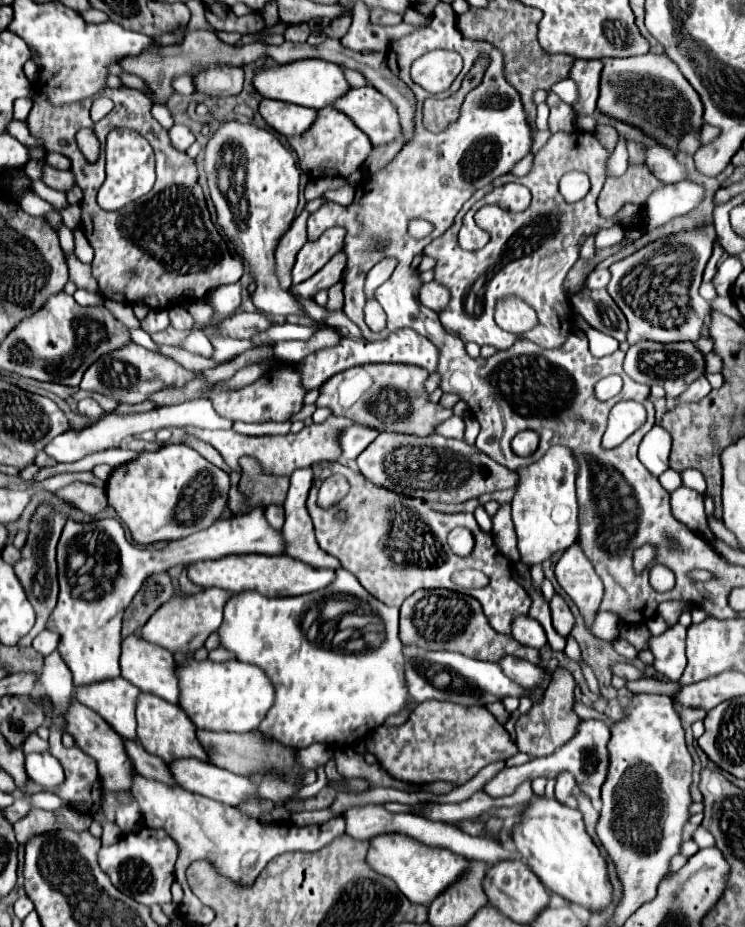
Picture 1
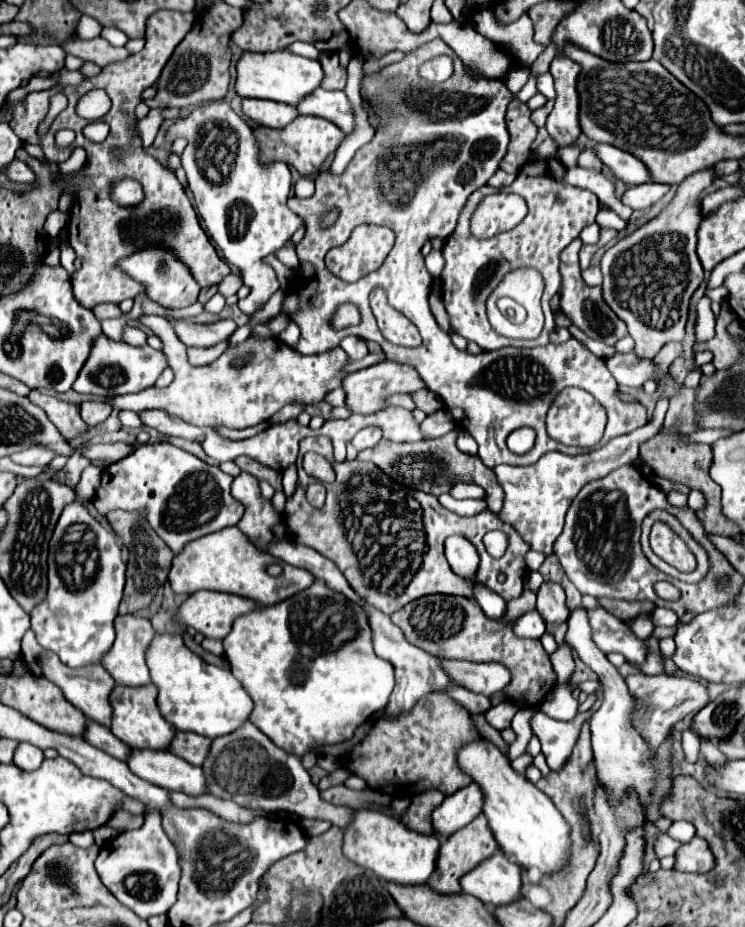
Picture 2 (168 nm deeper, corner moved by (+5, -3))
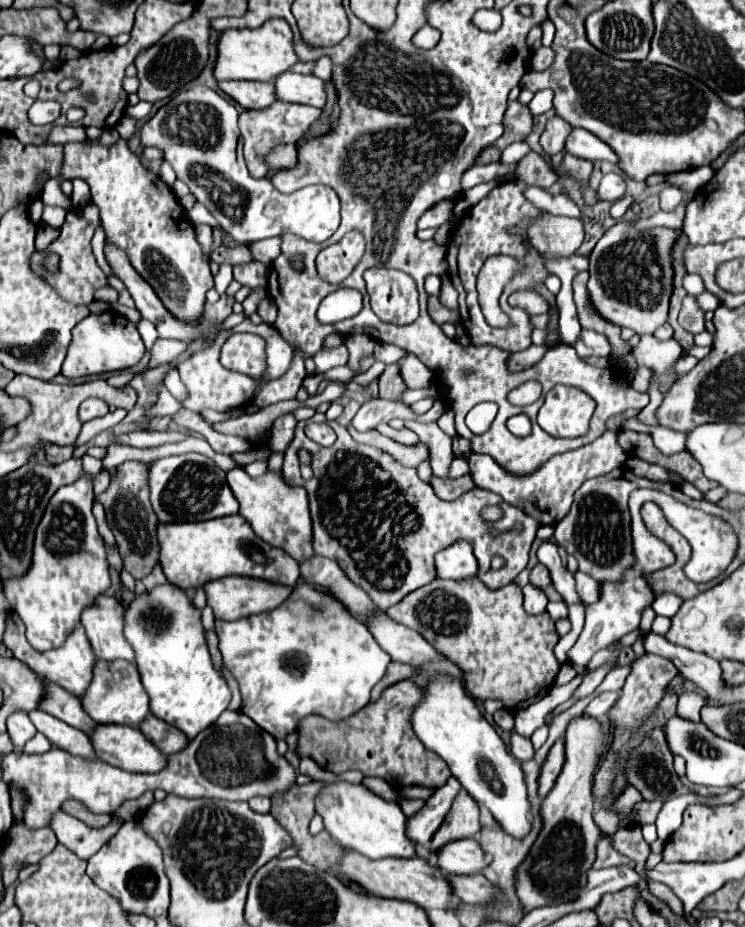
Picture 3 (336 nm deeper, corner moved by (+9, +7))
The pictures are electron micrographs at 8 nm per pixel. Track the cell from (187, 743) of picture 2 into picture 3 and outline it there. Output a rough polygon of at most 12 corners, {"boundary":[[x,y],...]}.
{"boundary":[[155,715],[139,731],[165,755],[181,751],[189,739]]}

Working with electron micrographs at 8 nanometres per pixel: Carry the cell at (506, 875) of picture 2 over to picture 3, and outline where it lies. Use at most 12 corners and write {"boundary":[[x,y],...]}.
{"boundary":[[475,839],[437,851],[447,875],[481,873],[487,861]]}

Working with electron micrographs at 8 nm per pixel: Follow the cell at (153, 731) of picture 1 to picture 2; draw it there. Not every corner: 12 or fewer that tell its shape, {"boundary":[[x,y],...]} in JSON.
{"boundary":[[115,685],[111,731],[131,749],[169,751],[177,729],[157,687]]}

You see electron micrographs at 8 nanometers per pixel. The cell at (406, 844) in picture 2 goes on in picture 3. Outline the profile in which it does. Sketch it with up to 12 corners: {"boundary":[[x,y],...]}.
{"boundary":[[323,783],[327,833],[369,859],[415,857],[401,807]]}

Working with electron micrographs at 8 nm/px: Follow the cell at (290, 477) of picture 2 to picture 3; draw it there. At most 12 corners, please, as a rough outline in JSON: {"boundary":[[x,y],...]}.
{"boundary":[[293,413],[275,419],[269,447],[285,451],[293,439],[297,419]]}

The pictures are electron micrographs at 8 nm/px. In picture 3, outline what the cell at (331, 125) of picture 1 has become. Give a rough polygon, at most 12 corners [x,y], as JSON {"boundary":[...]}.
{"boundary":[[275,101],[239,115],[245,161],[265,177],[265,155],[297,143],[321,109]]}

